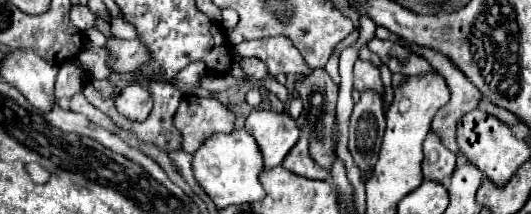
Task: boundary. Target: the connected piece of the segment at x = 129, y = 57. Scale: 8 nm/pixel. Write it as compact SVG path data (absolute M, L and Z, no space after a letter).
M108 39L108 51L110 51L110 65L120 71L112 74L108 81L114 85L114 92L117 95L126 83L133 79L138 69L150 61L150 51L140 41L126 41L126 39Z

